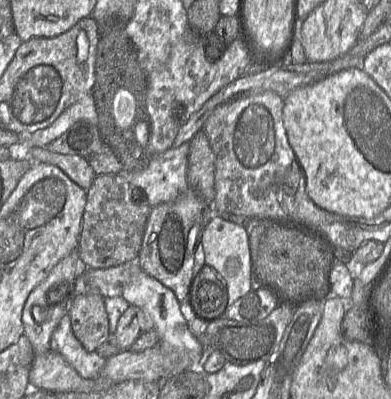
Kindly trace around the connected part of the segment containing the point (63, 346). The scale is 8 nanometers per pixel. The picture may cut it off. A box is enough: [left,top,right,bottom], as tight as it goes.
[51,313,106,379]

